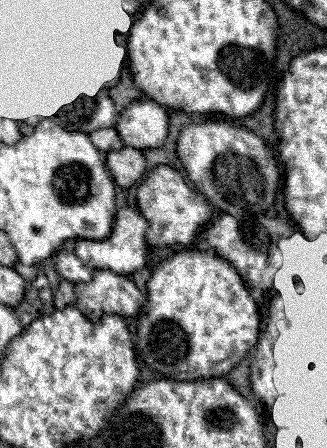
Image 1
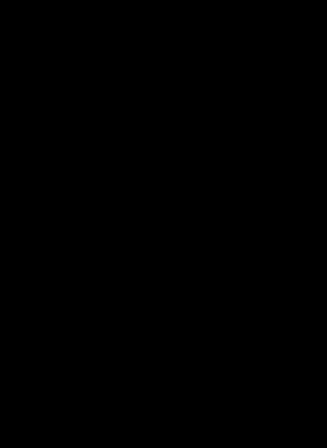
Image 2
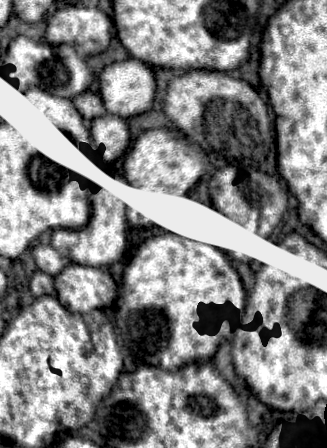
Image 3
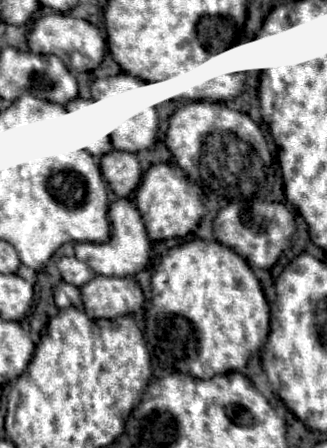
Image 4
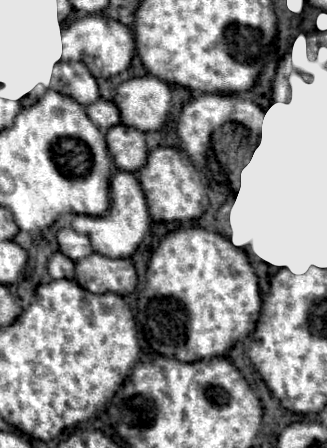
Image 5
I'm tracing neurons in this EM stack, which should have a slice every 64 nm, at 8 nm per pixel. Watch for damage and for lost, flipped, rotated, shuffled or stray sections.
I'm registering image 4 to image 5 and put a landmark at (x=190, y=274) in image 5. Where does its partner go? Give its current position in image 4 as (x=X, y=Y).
(x=196, y=287)

